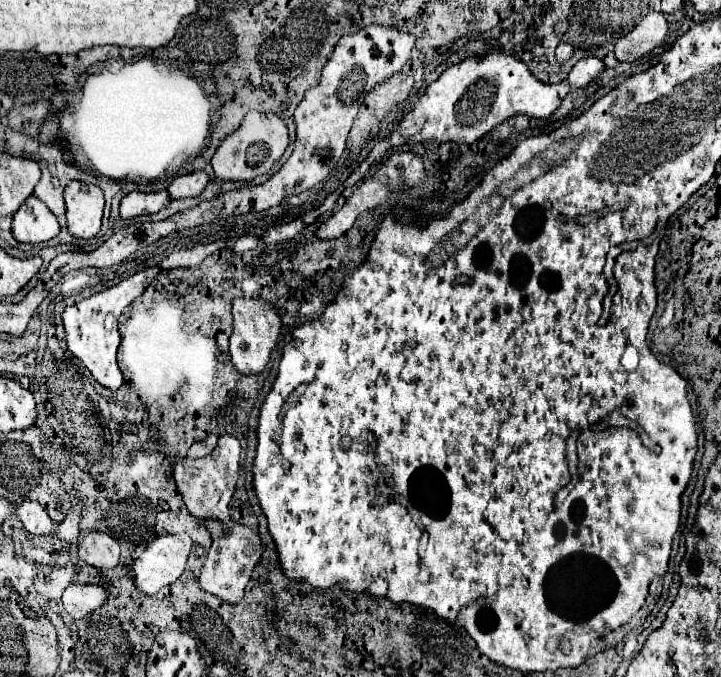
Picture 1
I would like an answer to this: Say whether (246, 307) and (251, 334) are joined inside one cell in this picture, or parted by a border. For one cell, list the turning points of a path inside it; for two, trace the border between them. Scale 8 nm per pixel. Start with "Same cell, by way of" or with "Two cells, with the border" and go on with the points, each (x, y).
Same cell, by way of (248, 321)

